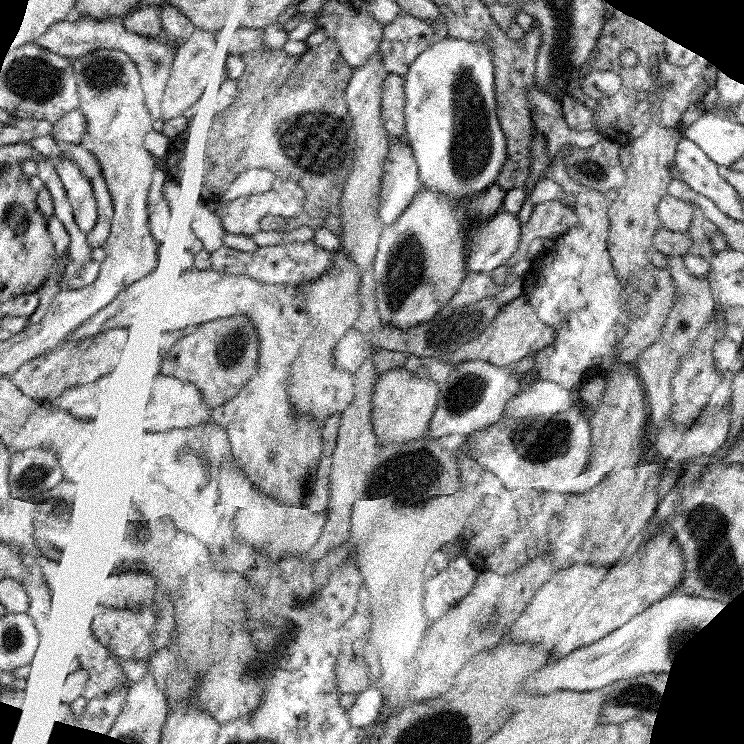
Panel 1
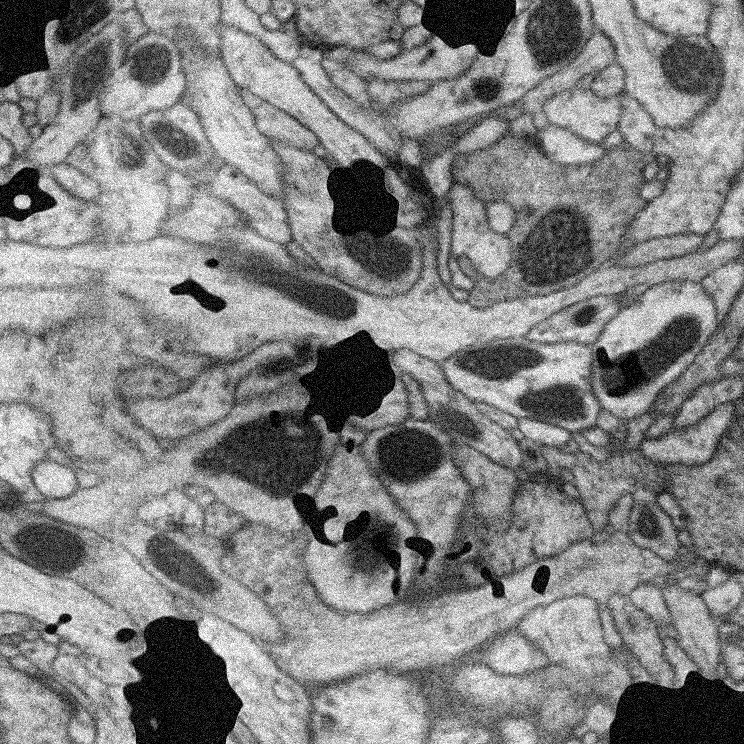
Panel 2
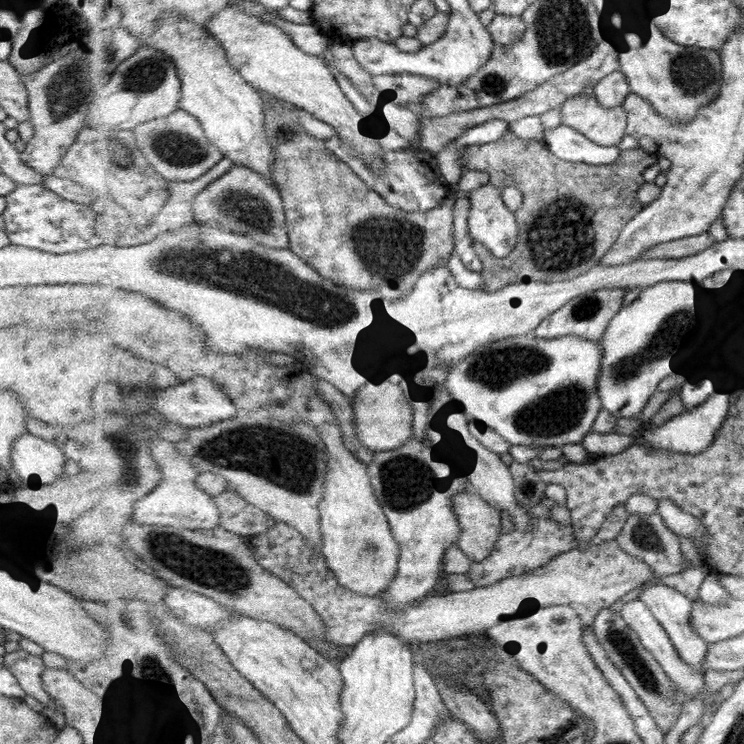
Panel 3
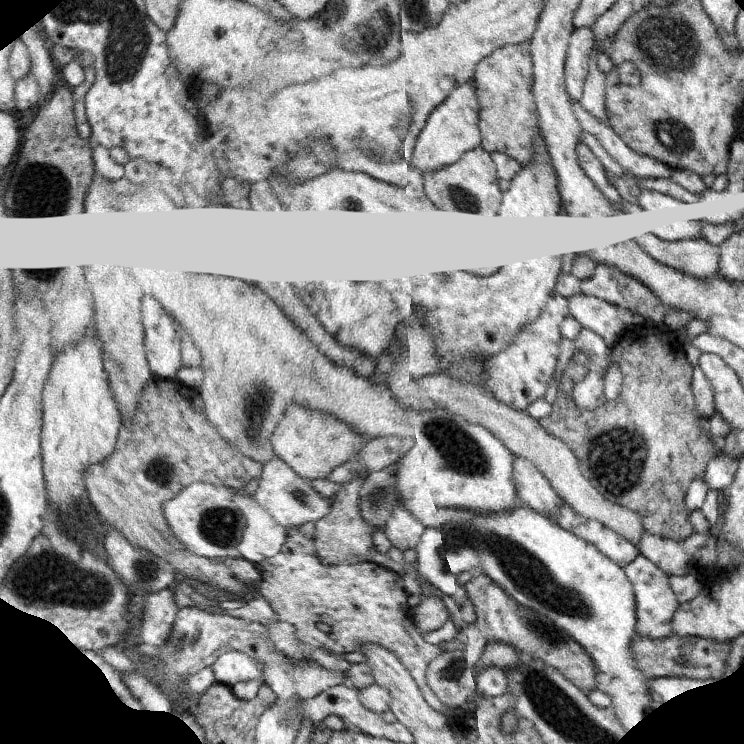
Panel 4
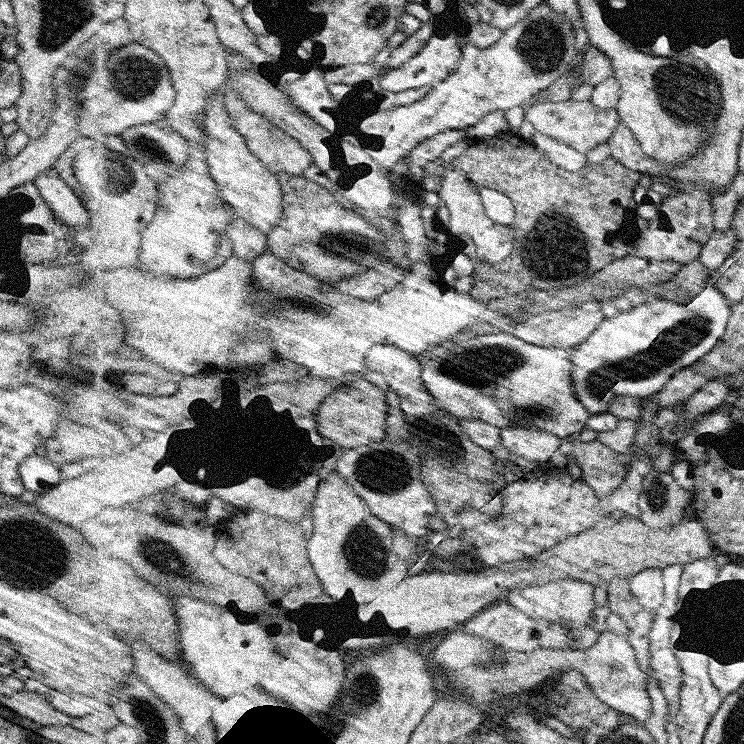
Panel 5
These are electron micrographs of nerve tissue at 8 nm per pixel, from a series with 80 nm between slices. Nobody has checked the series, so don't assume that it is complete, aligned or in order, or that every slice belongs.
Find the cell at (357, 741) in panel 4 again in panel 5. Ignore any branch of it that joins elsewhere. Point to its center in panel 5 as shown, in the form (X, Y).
(699, 577)

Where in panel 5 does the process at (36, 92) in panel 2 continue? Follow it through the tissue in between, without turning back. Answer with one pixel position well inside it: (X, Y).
(8, 86)

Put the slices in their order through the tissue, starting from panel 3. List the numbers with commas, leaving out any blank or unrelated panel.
3, 2, 5, 1, 4

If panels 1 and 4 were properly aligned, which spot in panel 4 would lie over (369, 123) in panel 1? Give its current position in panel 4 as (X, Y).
(603, 513)

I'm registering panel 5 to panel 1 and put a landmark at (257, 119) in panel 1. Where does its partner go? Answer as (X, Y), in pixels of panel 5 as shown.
(557, 189)

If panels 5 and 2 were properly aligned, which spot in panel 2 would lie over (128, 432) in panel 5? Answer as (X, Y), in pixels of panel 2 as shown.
(140, 440)

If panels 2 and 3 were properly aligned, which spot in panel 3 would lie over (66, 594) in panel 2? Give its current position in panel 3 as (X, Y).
(52, 601)

